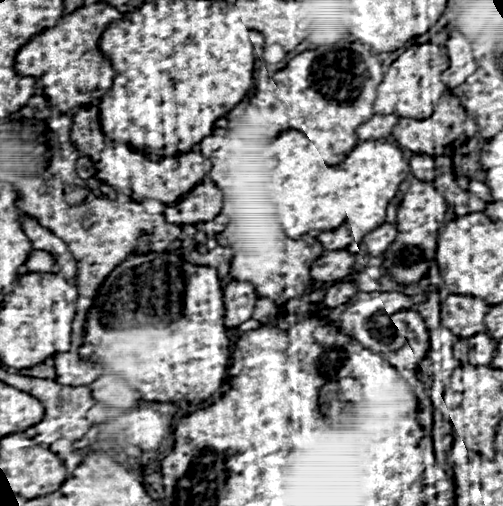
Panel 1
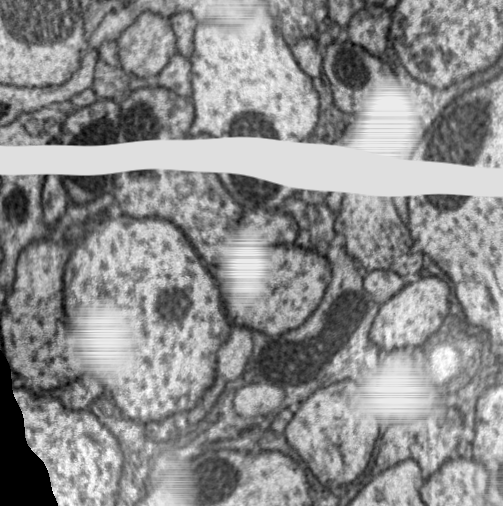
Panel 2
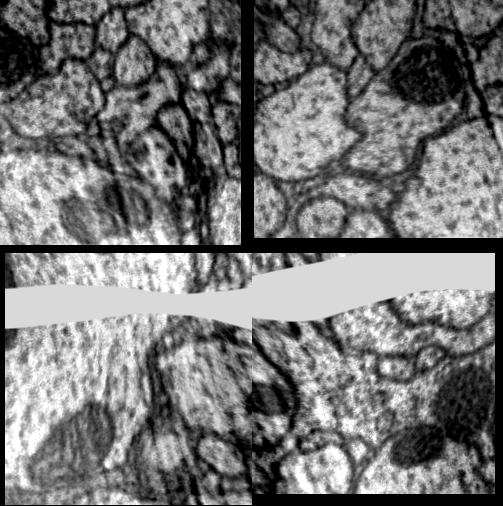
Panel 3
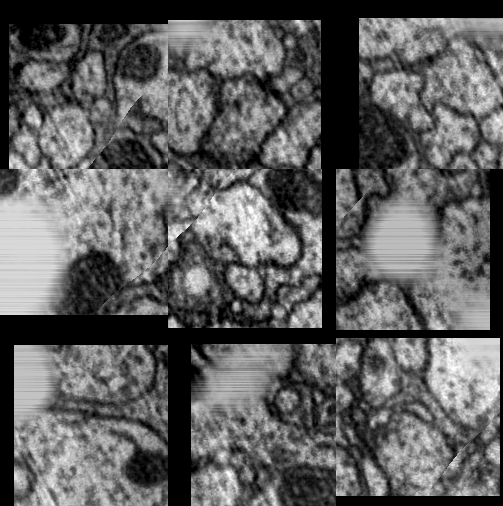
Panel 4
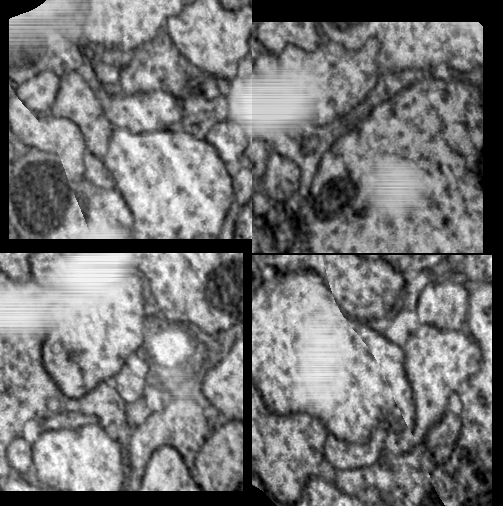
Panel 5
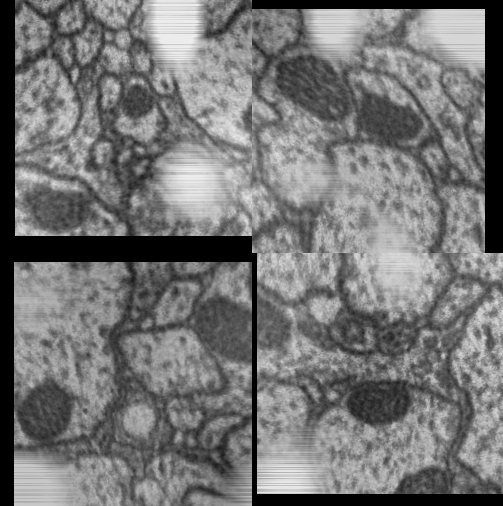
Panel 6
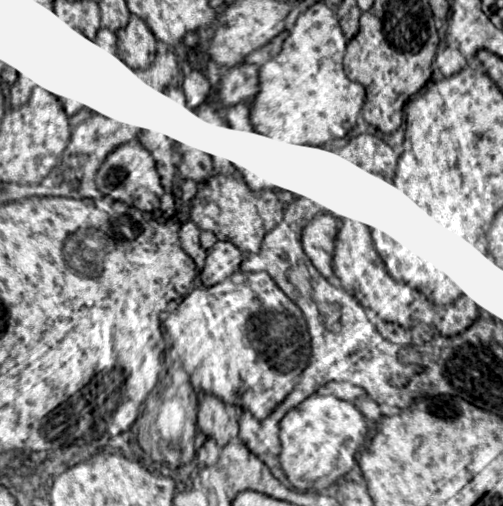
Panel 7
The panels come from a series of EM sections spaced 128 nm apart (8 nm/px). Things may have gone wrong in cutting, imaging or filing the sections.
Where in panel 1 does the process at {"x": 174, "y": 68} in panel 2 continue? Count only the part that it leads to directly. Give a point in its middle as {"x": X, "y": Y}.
{"x": 378, "y": 127}

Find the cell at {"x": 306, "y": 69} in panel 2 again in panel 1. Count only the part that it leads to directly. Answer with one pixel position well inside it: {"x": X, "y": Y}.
{"x": 377, "y": 239}

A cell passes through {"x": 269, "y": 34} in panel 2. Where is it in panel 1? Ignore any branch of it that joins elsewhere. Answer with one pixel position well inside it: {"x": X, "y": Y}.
{"x": 309, "y": 184}

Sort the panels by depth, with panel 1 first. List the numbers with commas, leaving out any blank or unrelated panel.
1, 7, 3, 5, 4, 6, 2

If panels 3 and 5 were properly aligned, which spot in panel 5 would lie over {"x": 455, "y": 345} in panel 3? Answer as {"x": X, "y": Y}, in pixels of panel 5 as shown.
{"x": 377, "y": 449}

